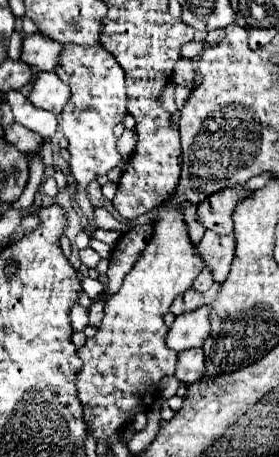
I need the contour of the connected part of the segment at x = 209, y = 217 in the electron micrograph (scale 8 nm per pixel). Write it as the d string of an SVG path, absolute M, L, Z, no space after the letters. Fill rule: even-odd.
M229 186L197 204L197 220L207 230L215 234L231 234L233 232L233 212L239 202L249 198L253 192L245 186Z

